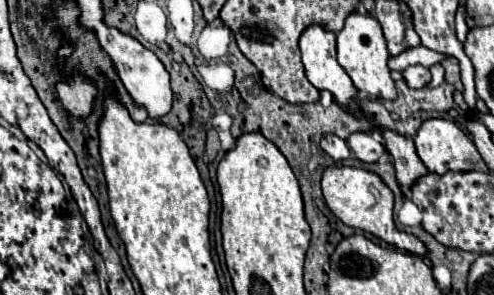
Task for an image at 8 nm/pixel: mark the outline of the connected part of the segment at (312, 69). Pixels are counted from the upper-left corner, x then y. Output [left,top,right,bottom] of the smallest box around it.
[299,24,373,122]

